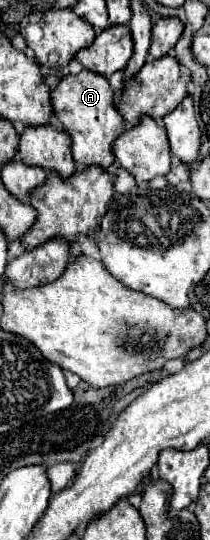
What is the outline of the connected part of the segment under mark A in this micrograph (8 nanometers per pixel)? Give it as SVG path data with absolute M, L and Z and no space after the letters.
M89 70L69 74L51 90L51 104L63 130L71 138L73 160L81 166L109 168L113 162L113 142L123 132L123 118L115 108L115 90L107 78Z

